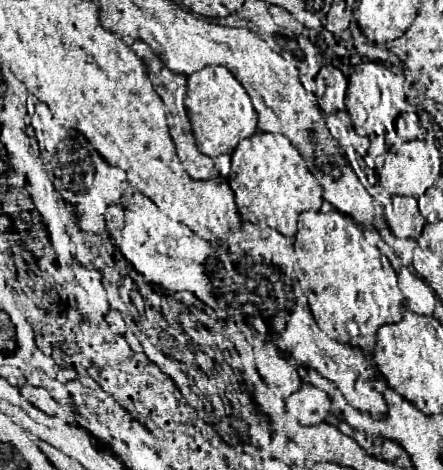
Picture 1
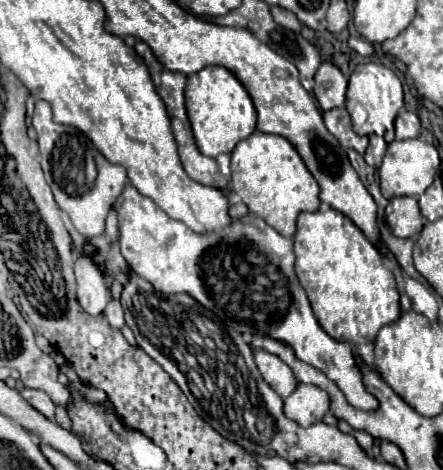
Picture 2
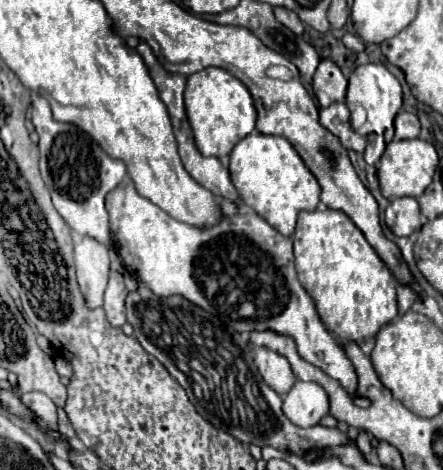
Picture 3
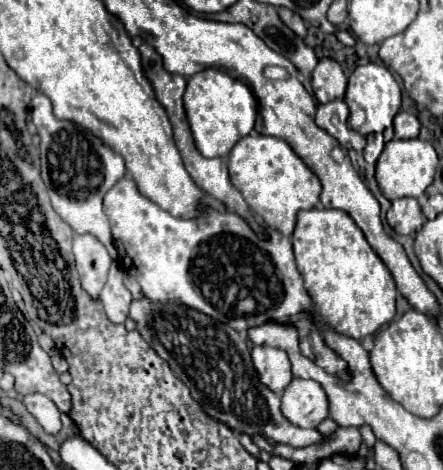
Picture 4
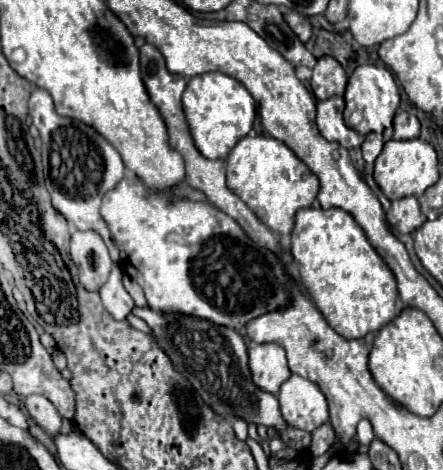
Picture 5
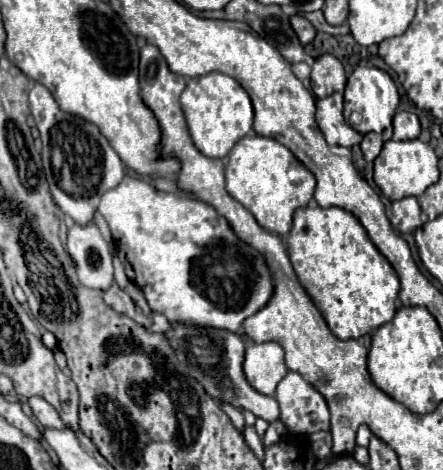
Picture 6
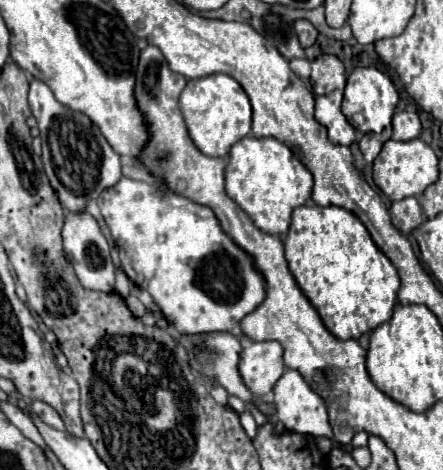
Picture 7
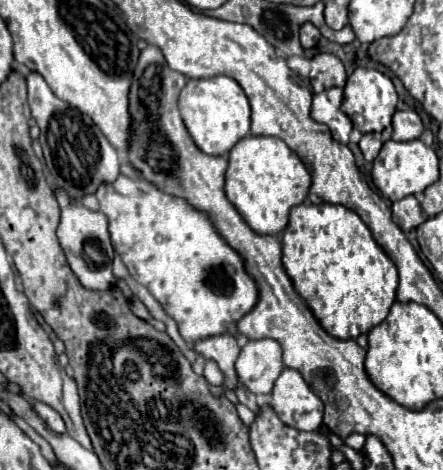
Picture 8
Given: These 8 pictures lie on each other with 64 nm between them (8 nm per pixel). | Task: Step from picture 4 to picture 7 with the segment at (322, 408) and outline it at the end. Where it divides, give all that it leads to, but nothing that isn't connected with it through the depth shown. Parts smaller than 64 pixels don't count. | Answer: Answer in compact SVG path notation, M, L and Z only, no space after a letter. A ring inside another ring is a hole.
M286 370L276 382L274 404L276 416L286 426L286 430L332 438L324 400L312 392L312 388L308 388L296 370Z

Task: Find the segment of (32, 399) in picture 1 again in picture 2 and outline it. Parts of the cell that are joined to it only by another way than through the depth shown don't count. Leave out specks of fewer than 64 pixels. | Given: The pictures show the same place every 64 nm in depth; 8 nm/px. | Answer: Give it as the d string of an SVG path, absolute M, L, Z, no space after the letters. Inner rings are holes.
M24 388L20 394L22 394L22 398L24 398L30 406L34 406L40 414L44 414L44 416L50 418L50 420L54 420L56 404L48 398L46 392L42 392L42 390L32 390L32 388Z

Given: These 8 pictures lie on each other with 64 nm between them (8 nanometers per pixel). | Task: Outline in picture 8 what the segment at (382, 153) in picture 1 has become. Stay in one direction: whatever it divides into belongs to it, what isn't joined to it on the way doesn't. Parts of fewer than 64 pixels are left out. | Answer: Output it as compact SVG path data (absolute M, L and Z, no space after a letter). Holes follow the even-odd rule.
M364 134L360 140L360 150L368 162L372 162L382 148L382 140L378 134Z

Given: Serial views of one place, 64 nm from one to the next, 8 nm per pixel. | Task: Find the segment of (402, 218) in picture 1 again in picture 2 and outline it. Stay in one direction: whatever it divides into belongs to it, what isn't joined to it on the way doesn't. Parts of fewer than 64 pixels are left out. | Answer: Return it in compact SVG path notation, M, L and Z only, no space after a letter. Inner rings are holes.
M410 196L392 198L386 206L386 224L390 226L392 234L398 238L416 236L424 226L424 218L420 214L418 200Z

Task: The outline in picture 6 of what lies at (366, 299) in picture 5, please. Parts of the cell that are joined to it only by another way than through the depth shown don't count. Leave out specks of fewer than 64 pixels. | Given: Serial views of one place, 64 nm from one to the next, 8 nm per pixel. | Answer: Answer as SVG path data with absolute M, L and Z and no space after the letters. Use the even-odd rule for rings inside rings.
M336 206L298 208L288 236L288 256L300 284L340 340L362 338L394 318L398 276L350 212Z

